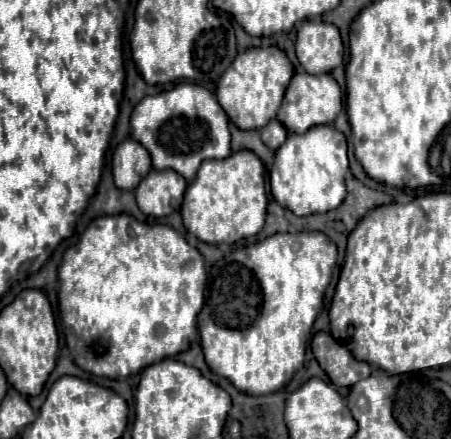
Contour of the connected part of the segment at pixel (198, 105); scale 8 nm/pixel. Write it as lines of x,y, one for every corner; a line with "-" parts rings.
178,83
174,89
144,97
130,115
130,127
132,137
150,151
152,167
156,171
178,171
178,175
182,175
188,183
194,181
202,161
226,159
230,155
226,113
208,89
194,83

